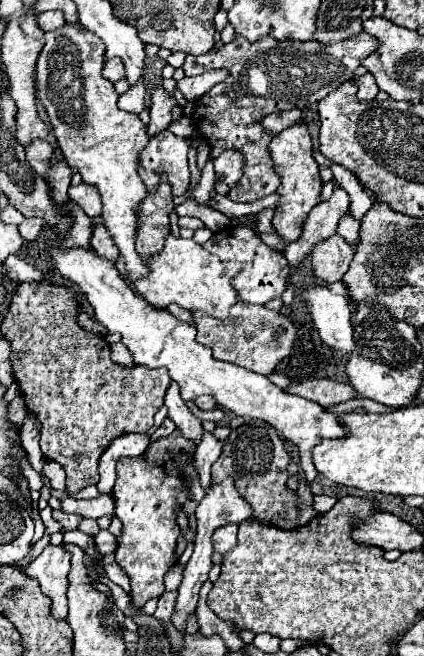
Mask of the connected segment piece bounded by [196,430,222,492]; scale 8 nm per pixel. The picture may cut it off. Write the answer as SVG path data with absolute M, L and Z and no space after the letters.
M204 430L198 450L196 450L196 462L200 464L200 486L204 488L204 492L208 492L212 486L210 466L220 454L222 454L222 440L218 440L212 432Z

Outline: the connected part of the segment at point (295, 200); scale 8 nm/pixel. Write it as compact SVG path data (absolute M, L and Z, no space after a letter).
M304 122L292 124L290 128L276 134L268 148L272 152L276 170L282 176L282 184L278 188L278 194L282 198L276 204L276 216L274 216L272 224L274 224L276 232L280 232L280 236L286 242L294 242L302 234L302 222L306 220L308 212L320 202L318 196L320 196L320 188L322 188L320 170L318 170L318 164L312 156L312 140L310 140L310 134L308 134L308 126Z

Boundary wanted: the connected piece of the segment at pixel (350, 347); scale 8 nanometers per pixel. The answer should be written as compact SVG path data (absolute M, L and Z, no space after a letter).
M308 288L304 300L310 308L312 320L320 332L320 338L332 350L352 354L356 348L352 312L346 296L334 296L328 288Z

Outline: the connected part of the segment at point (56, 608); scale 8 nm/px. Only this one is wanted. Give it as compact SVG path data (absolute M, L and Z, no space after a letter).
M46 546L42 554L30 562L30 566L24 570L28 576L36 578L40 582L40 588L46 596L52 598L52 616L66 618L68 614L68 572L70 572L70 558L72 554L60 546Z

